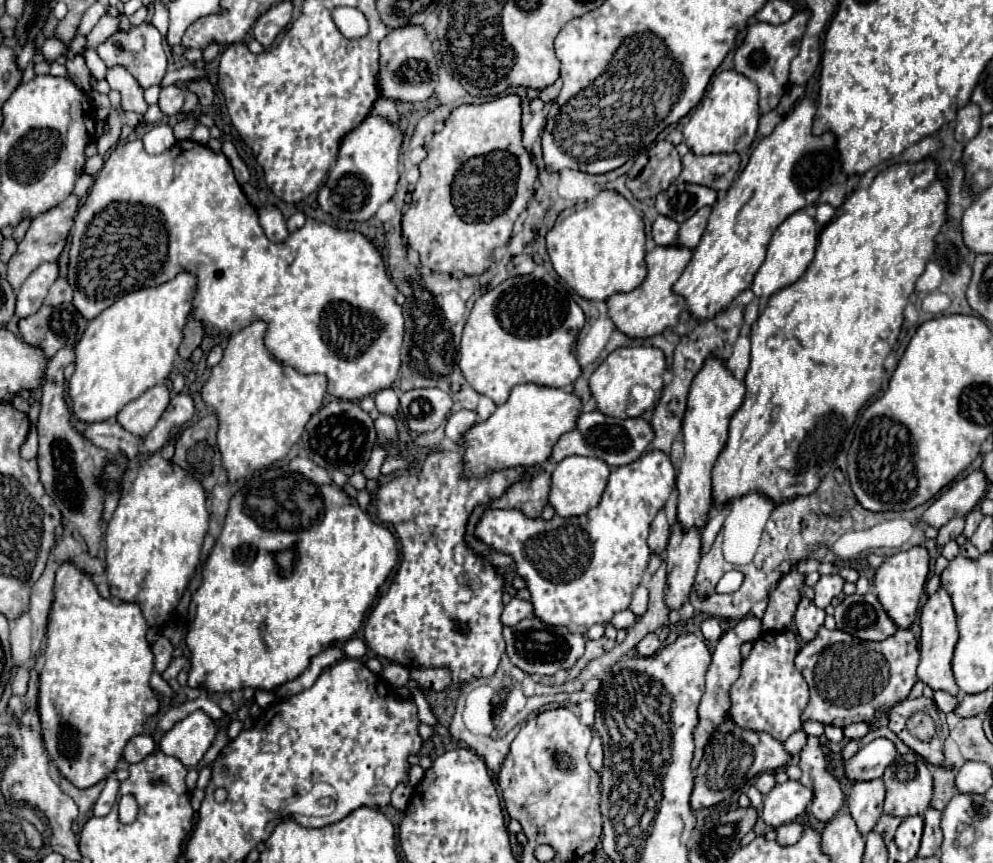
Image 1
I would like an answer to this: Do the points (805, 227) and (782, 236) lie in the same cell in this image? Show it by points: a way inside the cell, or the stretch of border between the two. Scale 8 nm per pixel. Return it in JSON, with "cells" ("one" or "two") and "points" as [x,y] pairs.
{"cells":"one","points":[[805,226]]}

